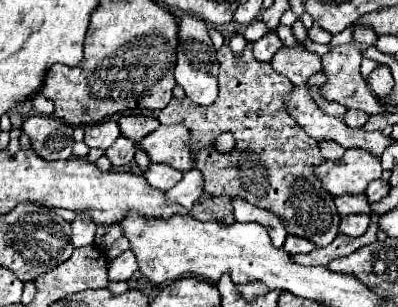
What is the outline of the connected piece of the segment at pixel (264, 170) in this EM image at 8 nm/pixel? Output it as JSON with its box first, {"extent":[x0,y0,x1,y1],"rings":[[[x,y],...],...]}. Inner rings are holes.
{"extent":[159,43,341,247],"rings":[[[247,43],[247,49],[243,51],[241,57],[235,57],[227,45],[217,49],[217,57],[219,57],[219,97],[215,99],[215,103],[209,107],[201,107],[189,101],[187,97],[181,101],[173,99],[159,113],[159,123],[161,125],[183,123],[185,127],[189,127],[189,131],[193,133],[193,145],[197,145],[195,153],[197,169],[205,177],[205,191],[209,195],[225,195],[229,199],[241,197],[255,207],[269,209],[271,213],[275,213],[279,221],[285,225],[289,235],[305,237],[317,247],[329,245],[339,233],[341,219],[333,209],[333,195],[323,193],[321,183],[313,175],[315,167],[323,163],[319,143],[313,137],[309,137],[285,111],[283,97],[293,89],[293,83],[287,77],[275,73],[269,63],[259,63],[251,53],[251,43]],[[223,131],[231,131],[237,137],[237,149],[233,149],[233,153],[229,155],[219,155],[211,147],[213,137],[221,135]]]}

